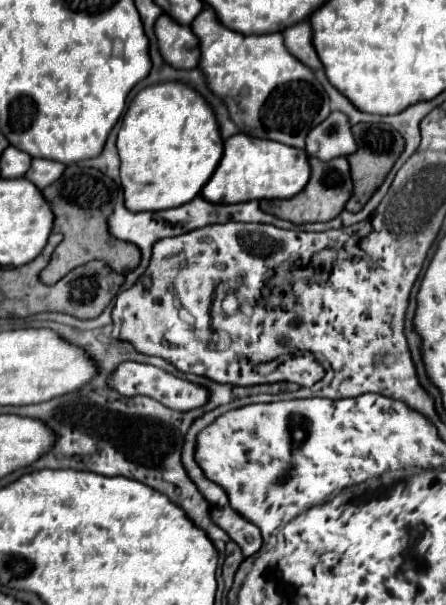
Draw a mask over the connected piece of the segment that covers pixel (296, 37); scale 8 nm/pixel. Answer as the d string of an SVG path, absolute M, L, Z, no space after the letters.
M302 21L290 29L284 31L286 33L286 47L290 49L290 53L294 53L294 57L298 57L304 65L310 65L310 69L322 69L322 61L318 59L318 53L314 51L312 45L312 25L310 21Z

